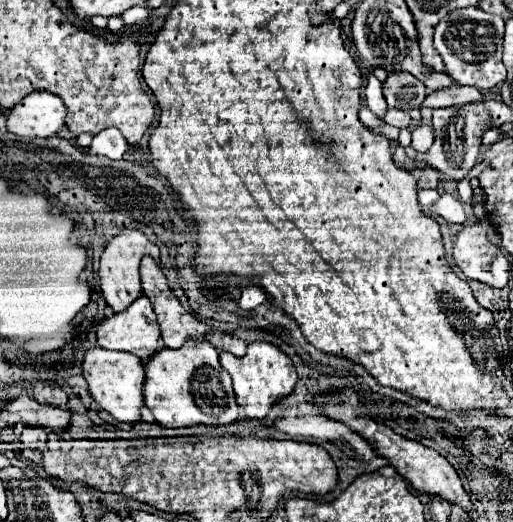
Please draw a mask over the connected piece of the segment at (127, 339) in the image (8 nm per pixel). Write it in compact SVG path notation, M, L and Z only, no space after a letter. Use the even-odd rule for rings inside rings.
M140 296L132 306L120 314L114 314L112 318L106 318L98 326L98 346L106 350L118 350L118 352L130 352L138 356L140 360L148 362L158 350L164 348L160 346L160 326L156 320L156 314L152 310L152 304L146 296Z

